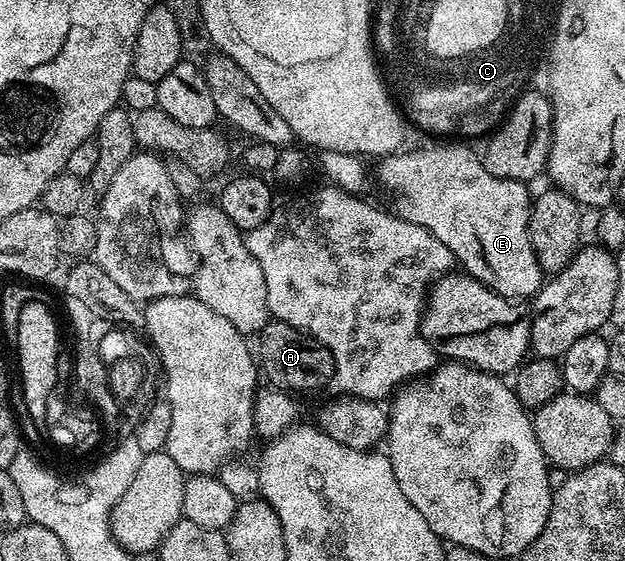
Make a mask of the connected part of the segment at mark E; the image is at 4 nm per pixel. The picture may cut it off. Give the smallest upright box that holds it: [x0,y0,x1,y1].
[377,145,544,299]

